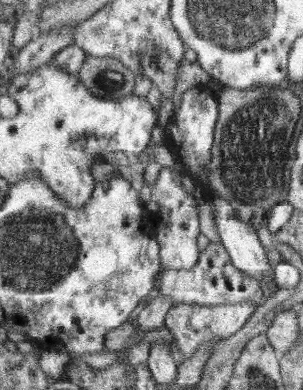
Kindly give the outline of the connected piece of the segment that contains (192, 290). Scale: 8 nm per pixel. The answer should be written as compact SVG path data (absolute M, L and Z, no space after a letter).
M215 242L209 243L209 246L201 252L201 258L192 270L163 269L157 275L155 287L159 289L159 296L171 295L176 303L197 303L197 305L203 306L238 304L249 301L259 307L268 296L265 286L255 277L235 267L230 253Z

